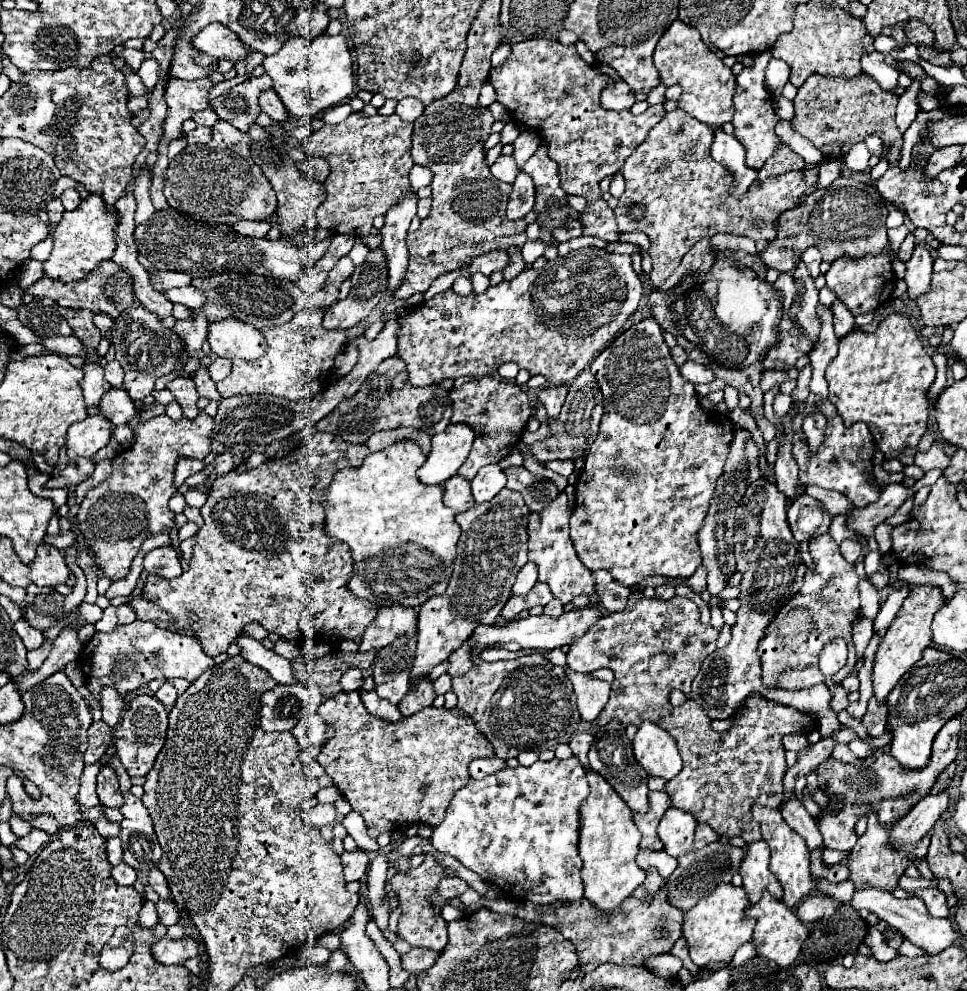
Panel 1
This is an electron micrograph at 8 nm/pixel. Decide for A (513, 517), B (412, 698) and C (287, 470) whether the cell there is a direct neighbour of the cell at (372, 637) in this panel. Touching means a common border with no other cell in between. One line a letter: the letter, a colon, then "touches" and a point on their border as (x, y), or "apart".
A: touches (416, 622)
B: apart
C: touches (370, 622)

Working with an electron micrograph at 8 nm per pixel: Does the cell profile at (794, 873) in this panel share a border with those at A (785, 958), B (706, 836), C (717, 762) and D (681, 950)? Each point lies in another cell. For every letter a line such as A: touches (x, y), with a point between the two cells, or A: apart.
A: touches (787, 906)
B: apart
C: touches (755, 820)
D: apart

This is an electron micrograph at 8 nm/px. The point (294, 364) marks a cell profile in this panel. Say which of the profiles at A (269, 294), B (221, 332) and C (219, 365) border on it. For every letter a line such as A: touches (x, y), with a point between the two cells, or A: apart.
A: touches (288, 320)
B: touches (256, 358)
C: touches (228, 374)

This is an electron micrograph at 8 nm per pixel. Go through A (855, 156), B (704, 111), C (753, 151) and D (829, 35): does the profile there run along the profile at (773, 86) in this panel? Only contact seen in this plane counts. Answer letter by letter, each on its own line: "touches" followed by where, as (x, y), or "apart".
A: apart
B: apart
C: touches (764, 78)
D: touches (786, 63)

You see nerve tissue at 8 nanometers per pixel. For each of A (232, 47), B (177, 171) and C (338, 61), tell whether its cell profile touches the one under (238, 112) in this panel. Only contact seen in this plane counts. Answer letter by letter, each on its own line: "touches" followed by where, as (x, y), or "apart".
A: apart
B: touches (233, 125)
C: touches (271, 79)

